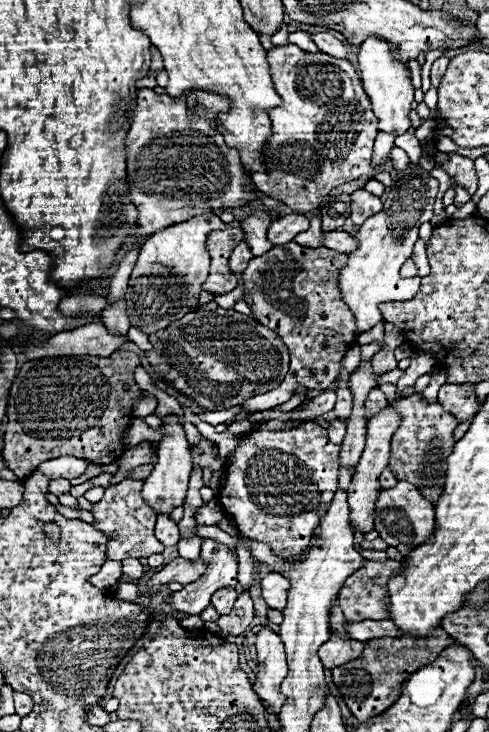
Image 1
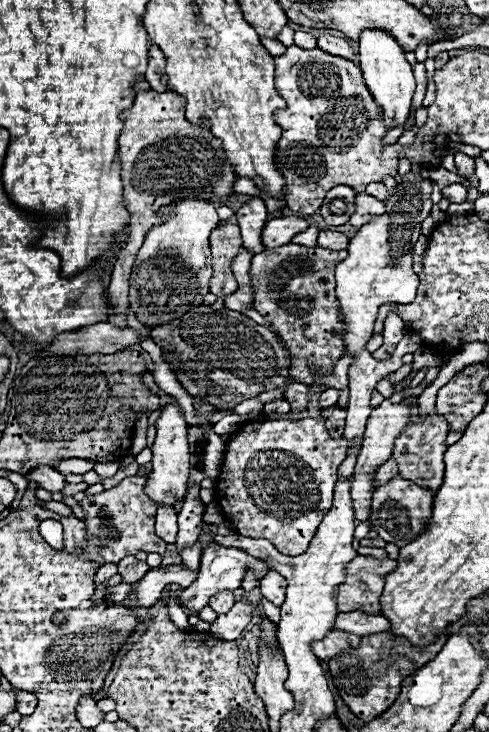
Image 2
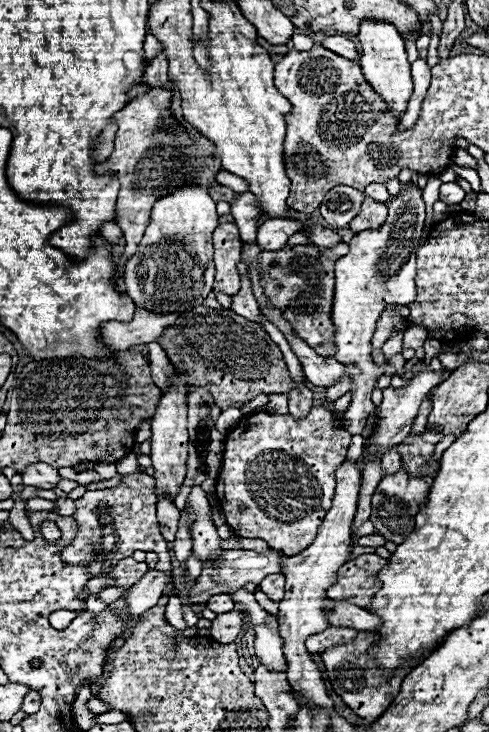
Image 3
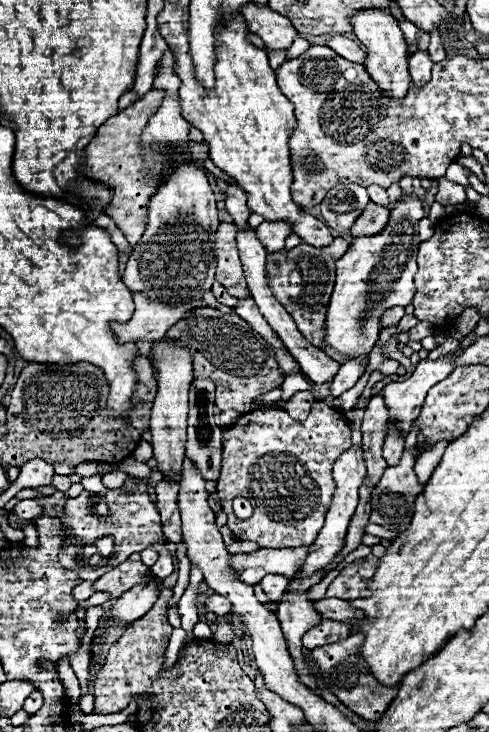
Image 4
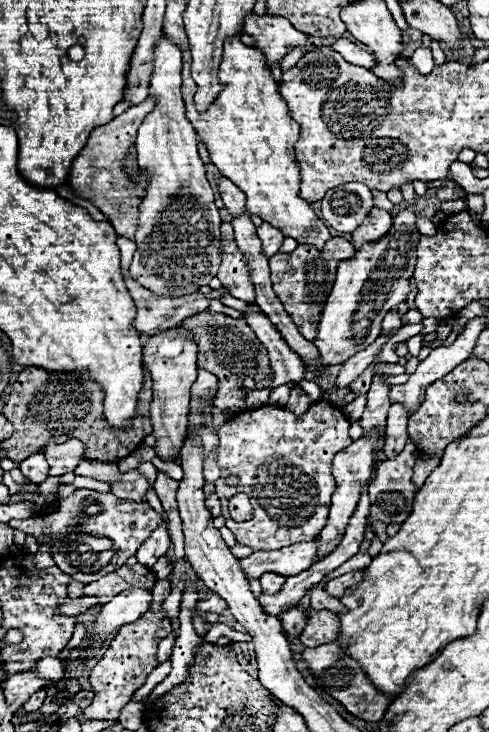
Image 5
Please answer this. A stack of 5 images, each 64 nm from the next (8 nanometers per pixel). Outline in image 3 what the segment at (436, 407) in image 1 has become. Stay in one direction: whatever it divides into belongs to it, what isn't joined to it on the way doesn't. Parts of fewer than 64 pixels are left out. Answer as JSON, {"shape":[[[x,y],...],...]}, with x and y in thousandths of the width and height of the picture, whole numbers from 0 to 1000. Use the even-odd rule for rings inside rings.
{"shape":[[[904,585],[871,587],[851,596],[834,596],[814,607],[814,620],[826,642],[851,653],[888,656],[900,642],[900,631],[883,628],[892,607],[908,598]]]}

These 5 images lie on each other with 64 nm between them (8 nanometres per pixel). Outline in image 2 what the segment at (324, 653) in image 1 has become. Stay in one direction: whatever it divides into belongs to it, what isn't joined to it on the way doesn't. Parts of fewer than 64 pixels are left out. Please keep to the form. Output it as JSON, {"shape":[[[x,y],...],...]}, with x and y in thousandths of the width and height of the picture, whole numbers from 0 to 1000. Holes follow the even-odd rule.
{"shape":[[[679,861],[671,863],[667,872],[650,874],[638,880],[638,888],[642,893],[671,904],[679,902],[683,896],[699,893],[699,891],[716,891],[716,888],[728,888],[736,883],[736,872],[724,869],[724,866],[712,866],[712,863],[699,863],[699,861]]]}

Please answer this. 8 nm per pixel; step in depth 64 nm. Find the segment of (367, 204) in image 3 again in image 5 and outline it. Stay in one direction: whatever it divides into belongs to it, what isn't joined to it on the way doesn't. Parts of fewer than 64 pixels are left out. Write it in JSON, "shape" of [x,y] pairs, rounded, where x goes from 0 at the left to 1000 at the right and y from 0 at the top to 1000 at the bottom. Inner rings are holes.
{"shape":[[[765,281],[748,295],[748,301],[720,317],[724,339],[736,339],[748,331],[765,331],[789,322],[789,317],[798,314],[798,306],[802,306],[802,292]]]}

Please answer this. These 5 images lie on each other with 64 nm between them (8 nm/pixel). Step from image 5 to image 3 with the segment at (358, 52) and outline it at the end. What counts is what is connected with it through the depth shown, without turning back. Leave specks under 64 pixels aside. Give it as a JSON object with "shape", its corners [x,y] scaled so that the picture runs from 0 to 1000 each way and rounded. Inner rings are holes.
{"shape":[[[667,49],[658,55],[658,63],[671,66],[675,71],[683,71],[683,74],[708,79],[708,82],[732,82],[736,79],[728,60],[716,57],[712,52],[703,52],[703,49]]]}

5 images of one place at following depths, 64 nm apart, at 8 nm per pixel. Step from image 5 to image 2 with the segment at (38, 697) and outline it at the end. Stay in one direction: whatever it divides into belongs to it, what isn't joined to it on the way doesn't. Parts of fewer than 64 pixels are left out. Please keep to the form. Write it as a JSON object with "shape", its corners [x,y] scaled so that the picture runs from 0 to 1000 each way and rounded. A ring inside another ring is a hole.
{"shape":[[[37,945],[37,956],[33,956],[33,970],[45,975],[45,978],[61,978],[70,970],[74,970],[74,951],[65,945]]]}

